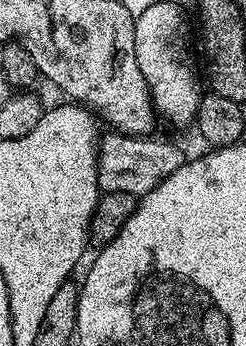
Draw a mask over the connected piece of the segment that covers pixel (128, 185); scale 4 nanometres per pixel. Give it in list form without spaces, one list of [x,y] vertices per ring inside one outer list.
[[[110,131],[99,140],[97,181],[102,193],[128,193],[140,199],[186,164],[188,157],[176,145],[155,137]]]

